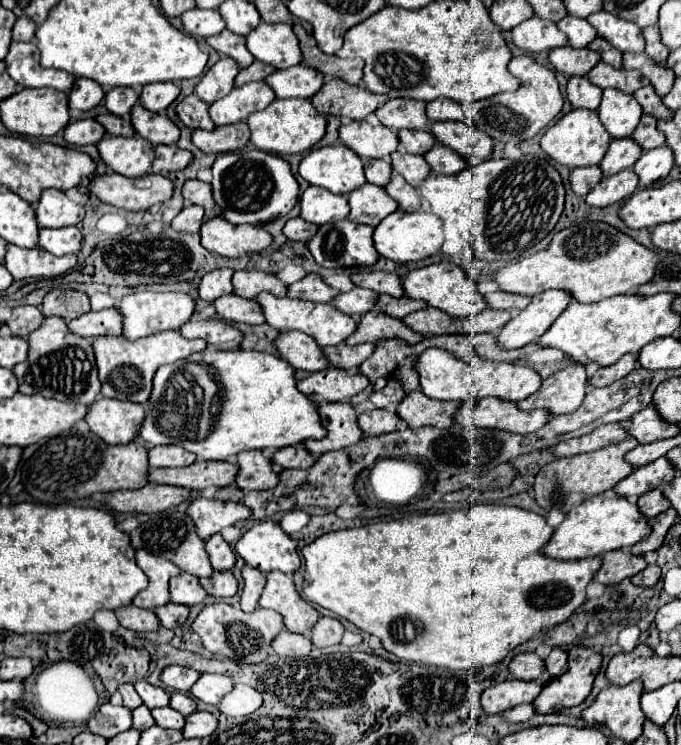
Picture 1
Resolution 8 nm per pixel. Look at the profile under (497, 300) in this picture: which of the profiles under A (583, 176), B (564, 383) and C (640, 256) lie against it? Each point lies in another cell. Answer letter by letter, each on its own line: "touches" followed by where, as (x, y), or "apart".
A: apart
B: apart
C: touches (516, 292)

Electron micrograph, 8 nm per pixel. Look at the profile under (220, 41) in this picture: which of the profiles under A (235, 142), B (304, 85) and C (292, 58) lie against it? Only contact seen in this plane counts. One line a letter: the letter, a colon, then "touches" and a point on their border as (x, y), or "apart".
A: apart
B: apart
C: touches (248, 49)

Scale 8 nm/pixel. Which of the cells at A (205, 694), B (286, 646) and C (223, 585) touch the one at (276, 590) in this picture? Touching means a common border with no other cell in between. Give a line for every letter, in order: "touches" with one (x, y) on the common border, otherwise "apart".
A: apart
B: touches (297, 632)
C: apart

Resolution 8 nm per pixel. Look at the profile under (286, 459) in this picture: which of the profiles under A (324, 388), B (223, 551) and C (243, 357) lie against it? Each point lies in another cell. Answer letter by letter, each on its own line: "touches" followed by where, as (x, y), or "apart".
A: apart
B: apart
C: touches (290, 445)

